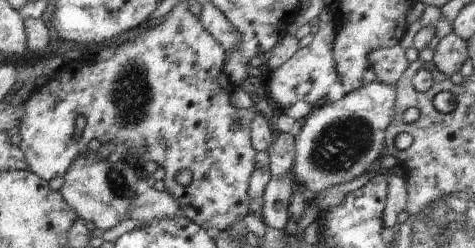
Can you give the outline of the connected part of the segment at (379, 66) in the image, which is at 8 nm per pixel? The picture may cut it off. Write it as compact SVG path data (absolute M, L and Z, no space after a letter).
M398 44L384 49L373 49L367 56L376 80L386 85L394 85L409 64L404 50Z

